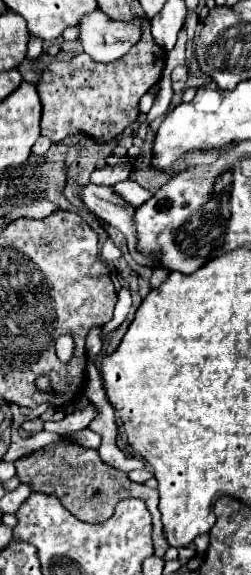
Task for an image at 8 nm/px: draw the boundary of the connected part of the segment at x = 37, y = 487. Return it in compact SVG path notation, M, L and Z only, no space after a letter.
M72 443L46 445L42 449L38 449L34 455L30 455L28 459L16 461L16 469L18 469L16 475L20 477L20 481L28 483L32 487L32 491L56 495L72 515L76 515L82 521L90 521L90 523L100 523L100 521L108 519L114 511L114 505L124 497L144 499L152 513L152 521L154 521L152 539L154 539L156 555L164 557L164 553L170 549L170 545L164 537L164 531L162 531L162 521L160 521L160 511L158 511L158 491L144 487L142 483L130 481L126 473L106 465L100 459L98 451L84 449L84 447L72 445Z

